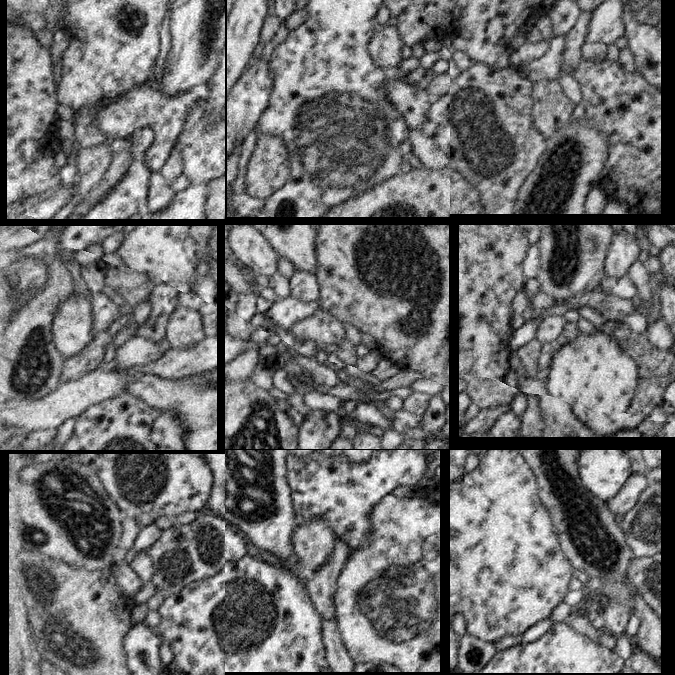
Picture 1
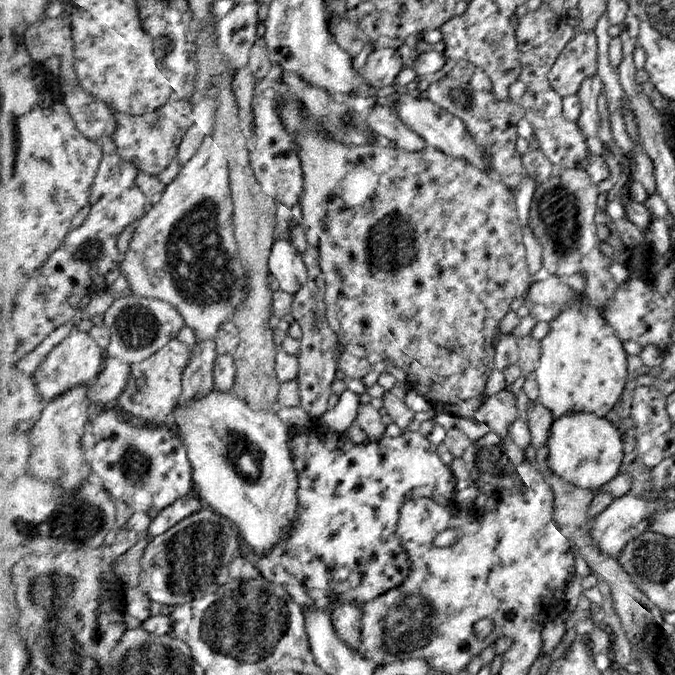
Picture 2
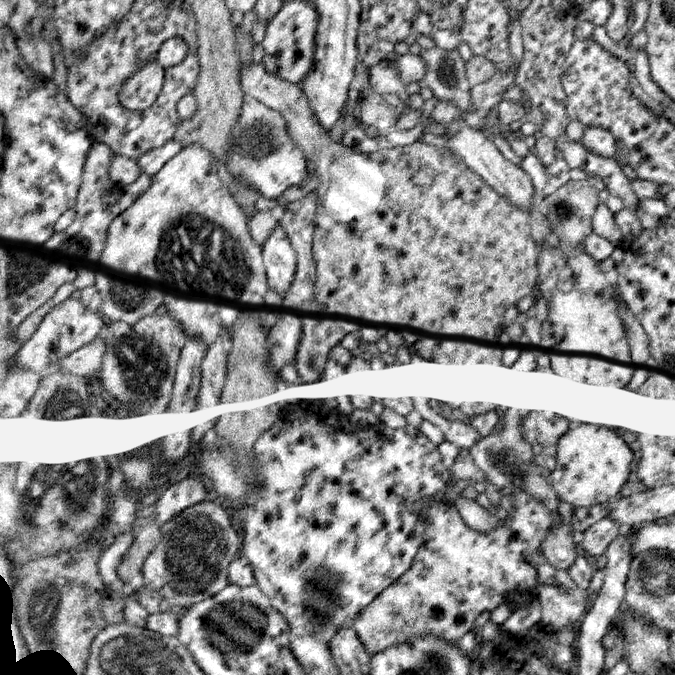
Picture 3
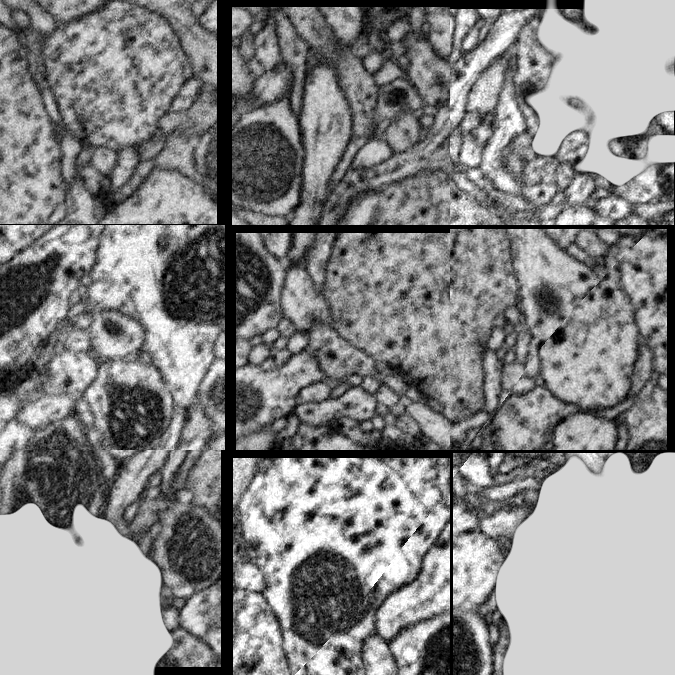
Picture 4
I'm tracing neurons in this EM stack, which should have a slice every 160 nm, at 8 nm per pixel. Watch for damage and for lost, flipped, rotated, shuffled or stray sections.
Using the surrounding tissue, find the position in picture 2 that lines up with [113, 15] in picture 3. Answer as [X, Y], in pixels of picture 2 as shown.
[106, 3]

